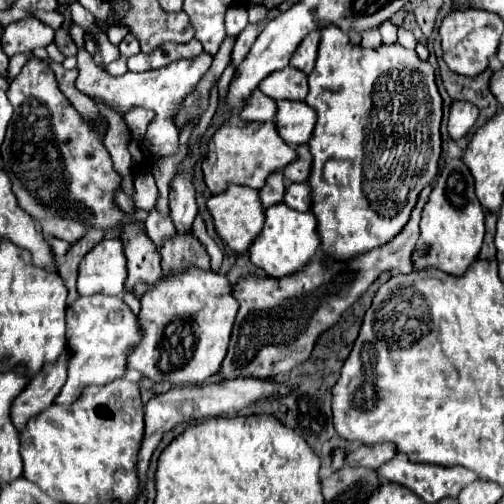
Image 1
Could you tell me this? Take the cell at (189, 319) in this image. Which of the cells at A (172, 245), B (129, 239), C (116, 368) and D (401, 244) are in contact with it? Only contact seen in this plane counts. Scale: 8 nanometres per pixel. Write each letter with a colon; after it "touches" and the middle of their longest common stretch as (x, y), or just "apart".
A: touches (186, 270)
B: touches (150, 287)
C: touches (135, 343)
D: touches (232, 326)

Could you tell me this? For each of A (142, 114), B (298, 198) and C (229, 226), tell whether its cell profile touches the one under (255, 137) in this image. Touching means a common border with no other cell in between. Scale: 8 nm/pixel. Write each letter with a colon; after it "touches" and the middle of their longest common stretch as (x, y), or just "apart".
A: apart
B: apart
C: touches (236, 184)

